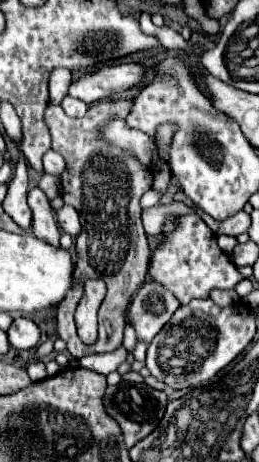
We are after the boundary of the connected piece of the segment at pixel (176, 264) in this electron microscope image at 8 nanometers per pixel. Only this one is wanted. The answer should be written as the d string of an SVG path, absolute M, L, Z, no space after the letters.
M179 215L175 219L175 229L167 231L153 249L149 277L171 291L181 305L191 299L207 299L213 289L233 289L243 279L229 255L219 249L217 235L199 215Z

